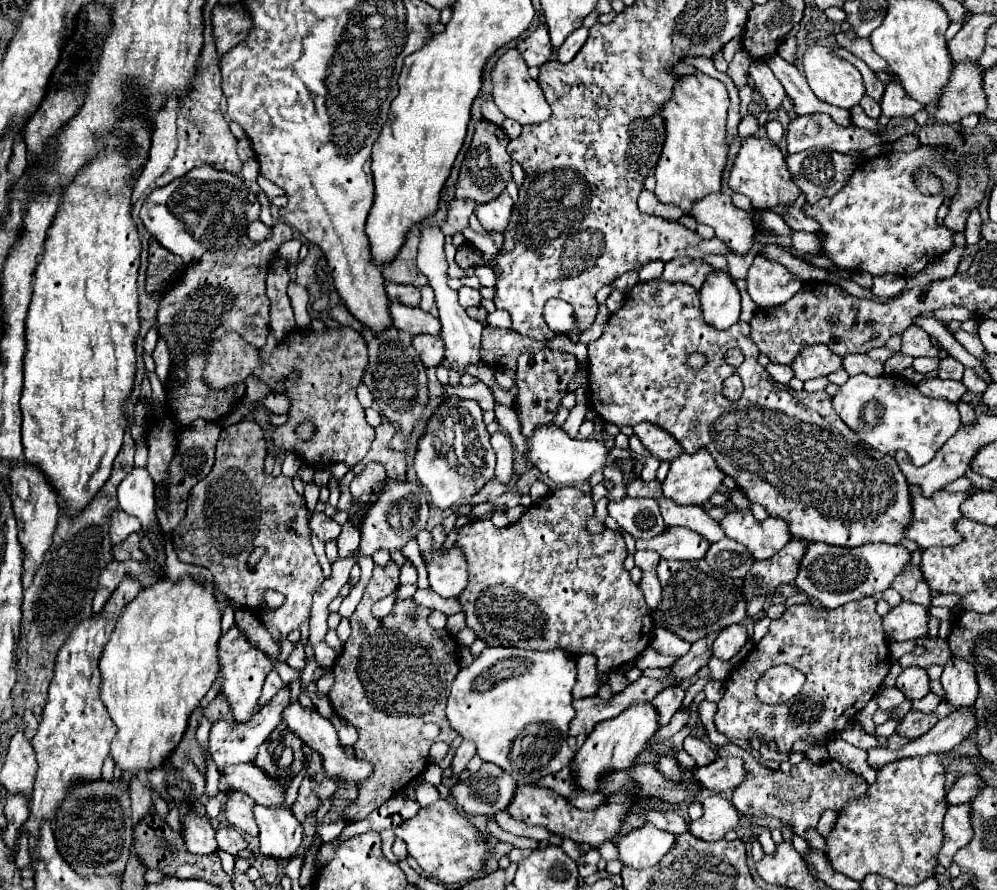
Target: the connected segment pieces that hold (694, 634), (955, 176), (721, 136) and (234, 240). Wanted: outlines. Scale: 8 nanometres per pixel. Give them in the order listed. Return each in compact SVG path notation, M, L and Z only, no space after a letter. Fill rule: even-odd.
M660 560L658 580L662 584L662 604L654 612L656 626L658 616L666 620L666 630L680 636L686 642L696 642L710 634L718 634L730 624L738 624L746 618L746 600L742 600L742 590L734 586L734 580L716 574L704 560Z
M918 146L912 152L886 152L862 162L848 184L830 198L822 198L814 204L804 204L806 216L814 216L820 224L822 252L844 270L870 272L874 276L896 274L912 276L922 270L936 256L950 252L954 246L954 230L936 222L936 212L944 204L944 198L958 192L960 174L946 164L946 150L936 146ZM928 166L944 180L944 192L936 198L924 196L914 186L912 174Z
M702 72L678 80L674 96L662 108L666 142L656 166L654 190L662 204L674 204L688 214L694 200L702 200L702 196L712 192L722 192L722 172L730 150L726 142L726 112L728 92L720 80Z
M202 164L194 170L190 170L186 176L176 178L164 188L156 188L142 204L140 218L146 226L146 230L172 254L180 256L184 264L196 262L204 252L220 252L220 250L232 250L238 246L238 240L248 230L248 224L260 218L260 202L254 194L254 190L238 176L230 174L226 170L218 170L210 164Z

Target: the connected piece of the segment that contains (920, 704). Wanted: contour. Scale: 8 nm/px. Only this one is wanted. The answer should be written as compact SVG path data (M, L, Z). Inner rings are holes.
M930 692L930 694L924 696L922 700L914 700L914 702L912 702L912 710L920 710L920 712L930 714L930 712L934 712L934 710L938 708L940 702L942 702L942 698L936 696L934 692Z

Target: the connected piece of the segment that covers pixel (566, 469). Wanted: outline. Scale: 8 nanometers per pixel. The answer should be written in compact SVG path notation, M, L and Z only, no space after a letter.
M554 424L536 428L534 436L528 438L528 442L530 442L530 458L528 458L528 462L532 466L536 466L552 482L562 484L562 486L586 484L594 472L606 468L608 460L614 462L614 458L610 456L604 440L596 440L596 438L586 438L586 440L570 438L562 428L554 426Z

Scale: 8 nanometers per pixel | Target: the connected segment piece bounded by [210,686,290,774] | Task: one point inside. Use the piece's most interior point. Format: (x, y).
(229, 743)

